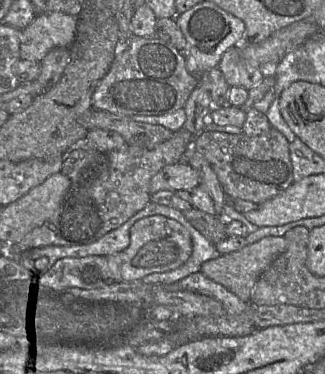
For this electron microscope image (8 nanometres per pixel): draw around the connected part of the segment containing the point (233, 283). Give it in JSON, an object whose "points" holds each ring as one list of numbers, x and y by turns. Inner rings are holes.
{"points":[[269,236,253,244,249,244,239,251,221,255,201,265,200,272,206,277,223,285,244,302,250,301,251,292,261,273,287,249,287,240,283,237]]}

